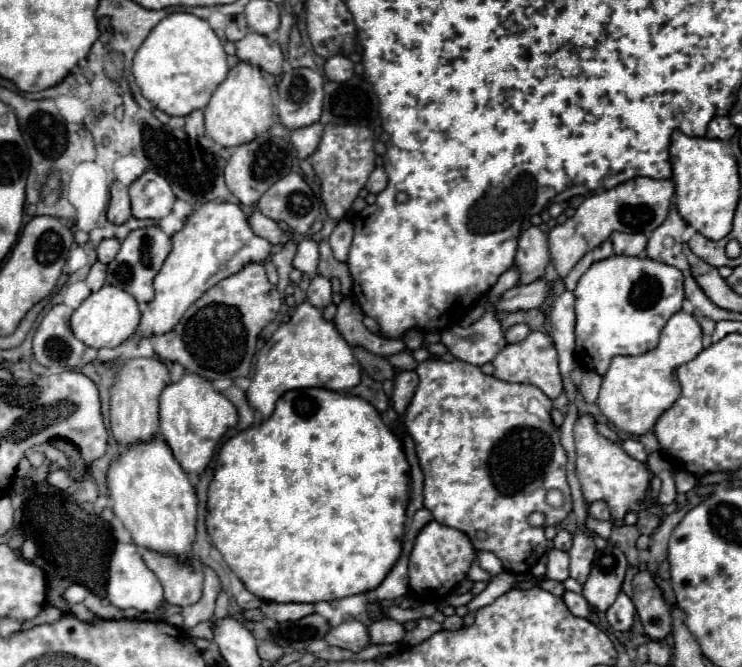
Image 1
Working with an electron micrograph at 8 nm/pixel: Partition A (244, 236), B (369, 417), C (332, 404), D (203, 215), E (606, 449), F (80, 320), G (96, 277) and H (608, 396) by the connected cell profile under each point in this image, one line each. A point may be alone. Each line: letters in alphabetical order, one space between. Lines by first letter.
A D
B C
E
F
G
H

